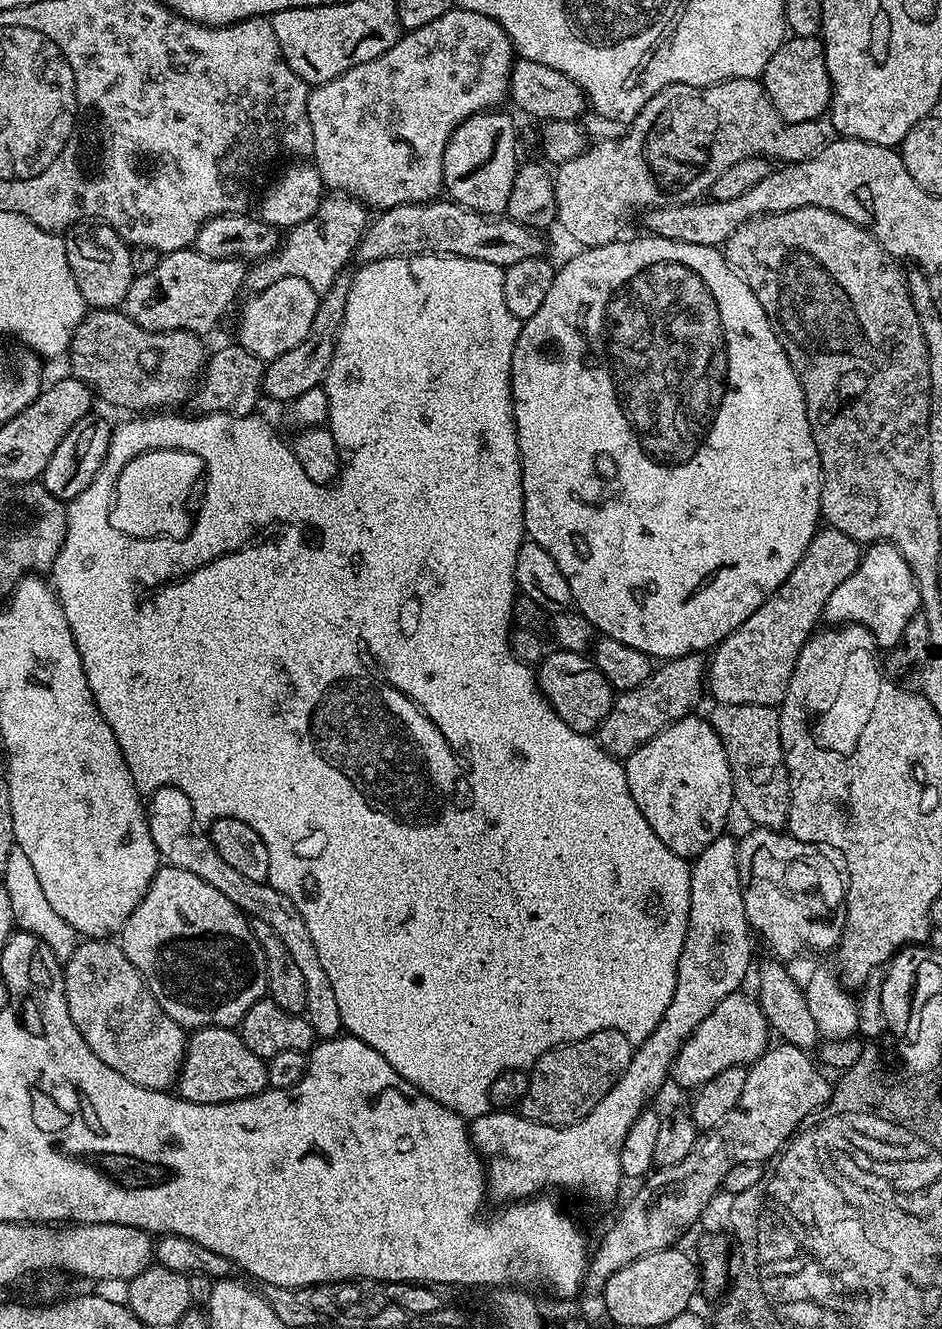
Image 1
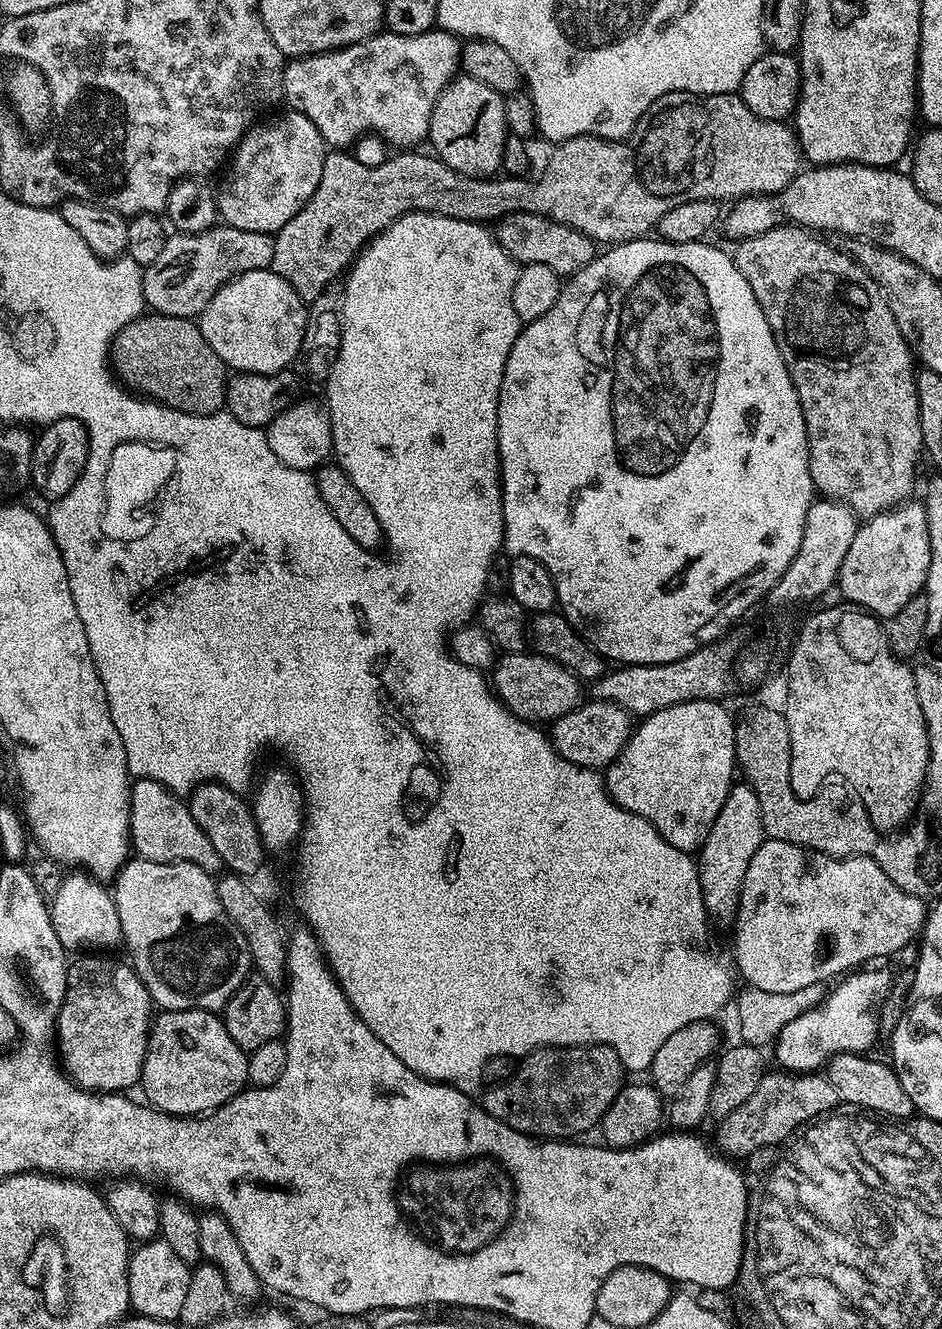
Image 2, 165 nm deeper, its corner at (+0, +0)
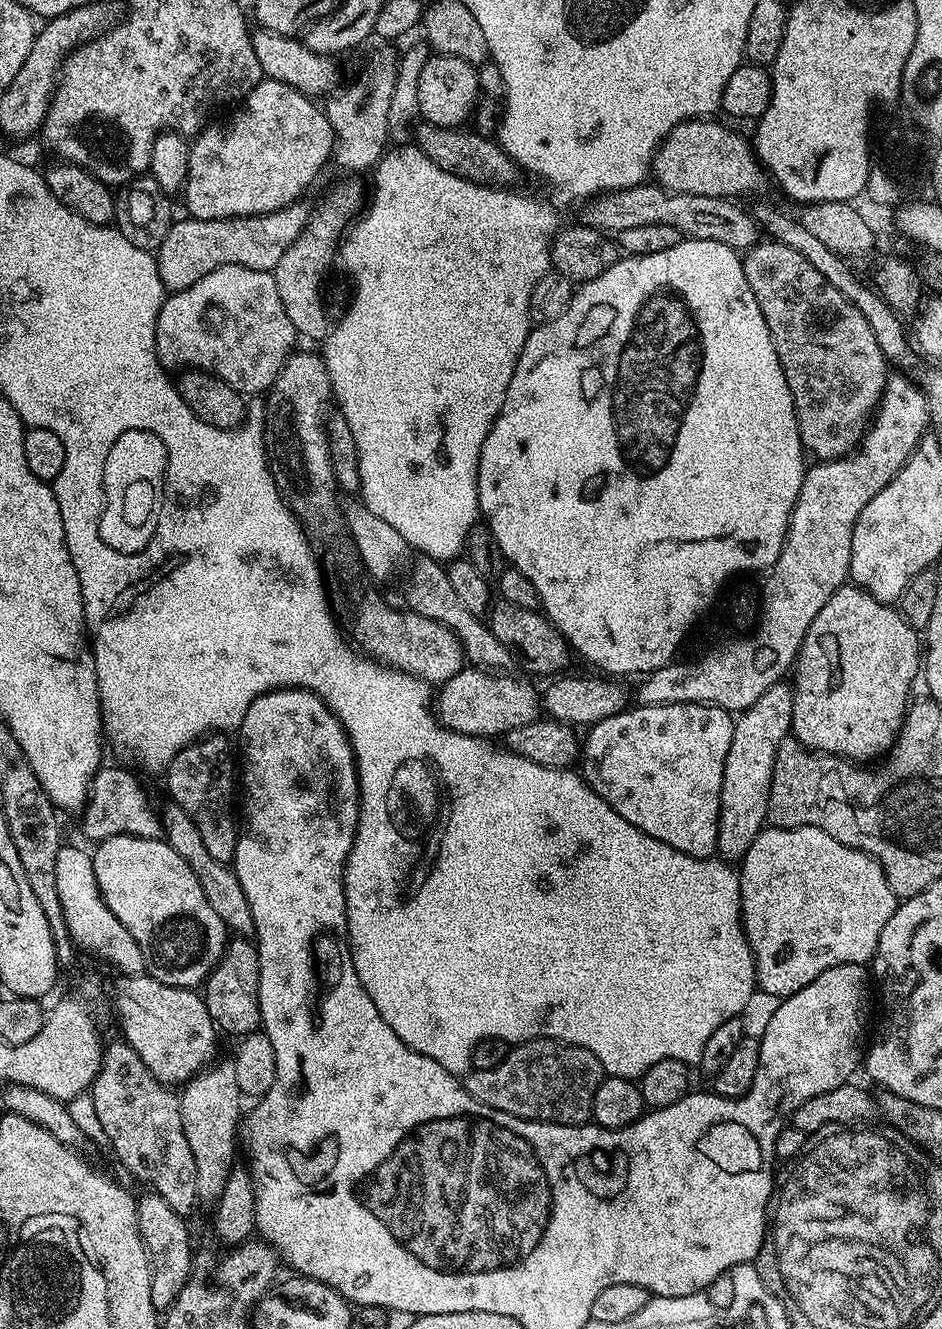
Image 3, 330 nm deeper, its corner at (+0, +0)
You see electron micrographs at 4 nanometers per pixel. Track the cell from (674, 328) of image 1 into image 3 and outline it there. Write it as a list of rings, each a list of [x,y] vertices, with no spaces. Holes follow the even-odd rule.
[[[684,238],[679,244],[670,246],[670,250],[662,250],[658,254],[618,258],[608,269],[603,270],[602,274],[598,274],[593,280],[581,283],[572,293],[570,306],[566,306],[566,310],[562,310],[562,314],[558,314],[558,318],[545,324],[537,324],[529,331],[526,342],[522,346],[522,354],[514,366],[510,386],[506,386],[506,398],[502,402],[502,410],[482,446],[482,454],[478,462],[480,516],[483,523],[487,524],[488,529],[494,534],[494,542],[498,542],[505,561],[522,574],[526,574],[526,578],[530,578],[534,590],[538,590],[540,608],[549,622],[564,635],[569,649],[575,655],[577,652],[586,663],[601,668],[601,670],[596,669],[601,673],[611,674],[616,678],[625,678],[624,676],[632,676],[635,672],[647,674],[673,663],[677,659],[676,651],[679,650],[684,635],[691,630],[692,623],[700,616],[700,611],[715,598],[716,591],[731,576],[736,576],[739,572],[756,572],[759,568],[771,569],[784,545],[784,536],[788,533],[788,523],[796,505],[798,490],[802,490],[806,471],[804,459],[806,459],[806,453],[804,443],[800,440],[790,386],[786,386],[786,374],[778,362],[778,354],[774,350],[774,342],[770,330],[766,326],[766,318],[762,318],[758,298],[754,298],[754,290],[750,290],[750,282],[746,282],[743,259],[738,255],[737,249],[722,246],[722,242]]]

